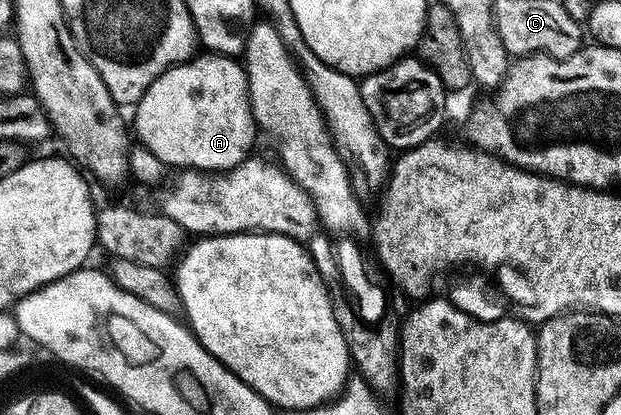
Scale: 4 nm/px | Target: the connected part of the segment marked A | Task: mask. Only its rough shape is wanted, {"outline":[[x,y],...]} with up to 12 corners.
{"outline":[[200,54],[135,105],[139,143],[176,170],[249,159],[243,63]]}

